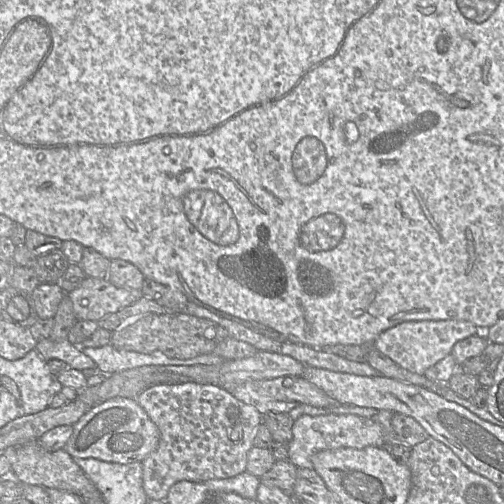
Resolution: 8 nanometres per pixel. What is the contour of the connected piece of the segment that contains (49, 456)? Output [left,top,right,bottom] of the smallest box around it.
[11,440,102,498]

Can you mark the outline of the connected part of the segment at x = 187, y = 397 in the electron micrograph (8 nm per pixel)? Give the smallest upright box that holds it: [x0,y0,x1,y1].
[136,382,261,501]

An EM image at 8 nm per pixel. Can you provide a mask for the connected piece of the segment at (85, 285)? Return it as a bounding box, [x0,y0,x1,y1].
[67,277,141,321]

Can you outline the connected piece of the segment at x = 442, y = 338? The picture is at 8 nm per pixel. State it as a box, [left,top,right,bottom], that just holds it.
[372,320,483,375]

